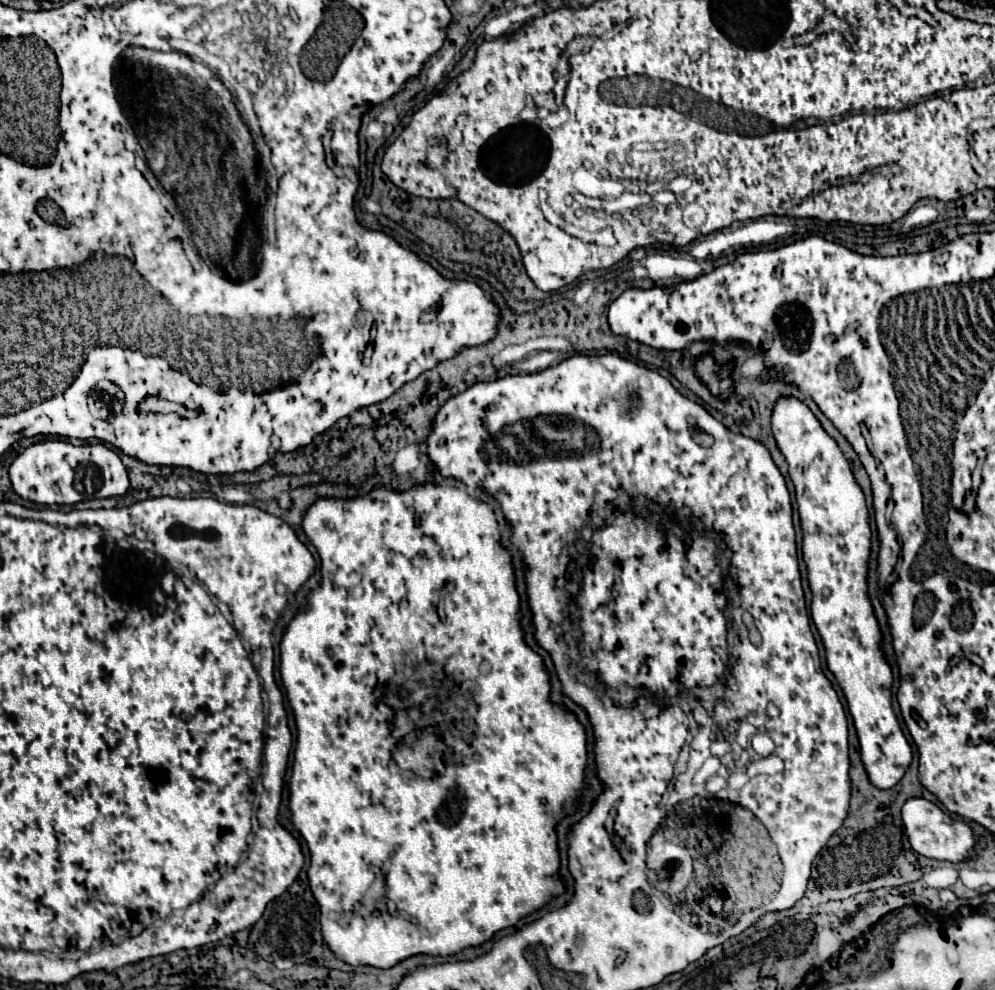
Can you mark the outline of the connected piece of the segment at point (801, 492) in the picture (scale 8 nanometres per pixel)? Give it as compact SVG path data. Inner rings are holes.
M780 397L772 409L772 433L776 443L786 457L790 479L796 487L796 501L800 523L804 531L802 539L802 557L808 567L808 581L812 589L812 619L822 635L826 647L826 661L828 669L836 675L842 685L842 691L848 701L848 711L854 719L854 727L860 741L860 755L862 763L868 771L870 781L880 787L888 789L896 785L898 779L904 777L910 761L912 761L912 747L906 741L900 723L892 711L892 667L884 657L882 651L882 631L880 623L874 615L872 601L868 597L868 559L872 551L872 529L870 529L870 513L866 507L866 497L862 487L858 485L850 463L846 461L844 453L840 451L838 443L822 429L816 415L796 397ZM828 587L832 595L828 601L822 599L822 589Z

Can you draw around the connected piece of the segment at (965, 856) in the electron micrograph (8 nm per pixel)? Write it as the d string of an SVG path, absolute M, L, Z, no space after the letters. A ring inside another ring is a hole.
M910 799L910 803L906 803L902 809L902 819L910 845L916 853L950 863L960 863L974 857L974 847L976 847L974 831L964 821L944 813L936 803L928 799Z

